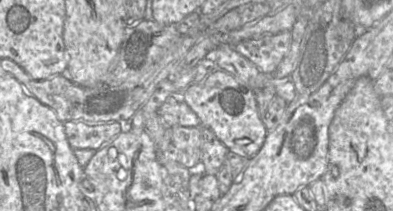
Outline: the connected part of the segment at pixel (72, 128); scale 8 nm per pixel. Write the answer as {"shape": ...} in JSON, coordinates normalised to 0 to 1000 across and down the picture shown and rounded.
{"shape":[[[214,573],[163,578],[170,664],[188,706],[249,711],[288,664],[318,588],[305,578],[221,583]]]}

